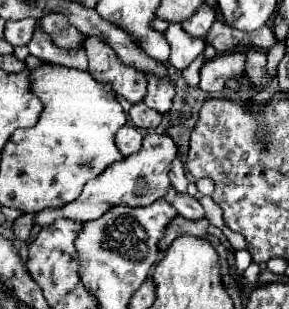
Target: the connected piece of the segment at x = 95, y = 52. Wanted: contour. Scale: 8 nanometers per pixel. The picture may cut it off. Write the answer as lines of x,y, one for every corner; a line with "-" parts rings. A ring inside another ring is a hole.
86,37
84,47
90,63
88,71
98,83
112,85
114,93
130,105
140,103
146,97
146,75
142,71
134,71
134,67
124,65
102,39

